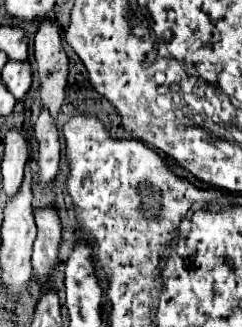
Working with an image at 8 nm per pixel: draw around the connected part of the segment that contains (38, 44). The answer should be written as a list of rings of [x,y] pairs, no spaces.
[[[47,19],[41,23],[35,35],[35,61],[37,61],[37,75],[41,81],[39,85],[41,107],[49,109],[51,117],[55,119],[65,99],[69,61],[61,45],[59,27]]]

